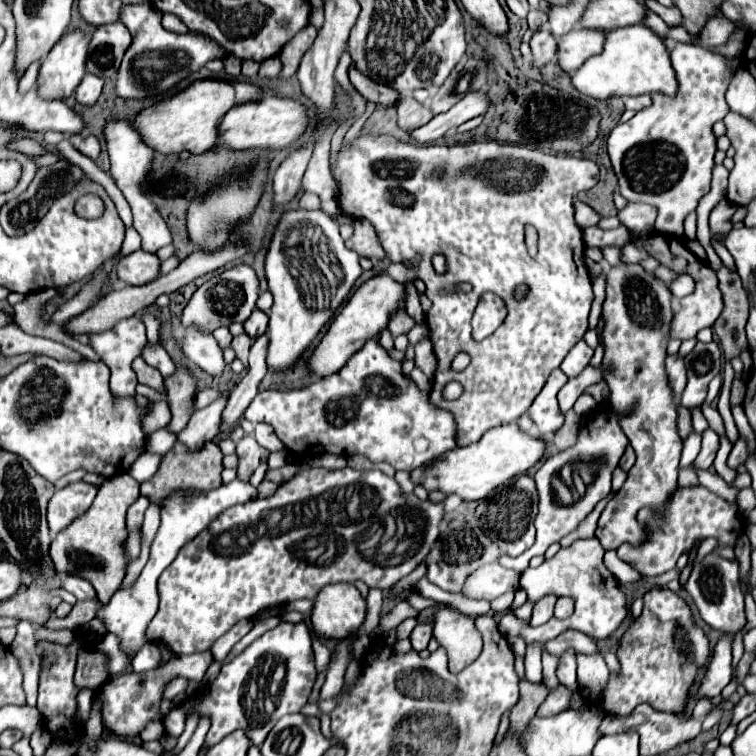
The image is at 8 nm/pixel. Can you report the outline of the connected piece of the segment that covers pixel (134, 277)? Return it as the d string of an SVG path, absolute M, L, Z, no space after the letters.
M137 250L129 256L123 256L117 266L117 278L125 284L137 286L137 284L147 284L151 280L157 278L157 270L159 270L159 258L155 254L147 254L143 250Z

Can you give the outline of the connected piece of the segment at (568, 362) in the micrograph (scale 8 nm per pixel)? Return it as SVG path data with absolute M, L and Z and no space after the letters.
M579 340L579 342L571 348L571 352L565 356L565 360L561 362L561 370L563 370L569 378L573 378L575 374L579 374L579 372L589 364L591 356L593 356L593 350L585 344L585 340Z

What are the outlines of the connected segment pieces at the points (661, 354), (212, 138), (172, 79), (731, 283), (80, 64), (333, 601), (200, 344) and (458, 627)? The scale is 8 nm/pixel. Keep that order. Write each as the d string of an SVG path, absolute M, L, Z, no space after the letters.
M621 262L605 276L607 298L603 302L603 364L607 366L605 382L611 390L609 402L617 412L625 412L635 404L635 412L631 416L623 416L621 426L637 454L637 462L629 470L621 490L607 502L595 530L595 536L605 550L617 550L621 544L641 546L647 542L647 528L637 522L637 512L641 508L649 508L653 514L663 512L663 506L677 490L677 468L683 442L677 434L677 410L663 370L667 356L667 330L673 318L671 292L639 264Z
M195 80L177 94L143 108L135 116L133 126L139 130L143 142L147 142L147 146L159 154L179 154L183 150L189 150L191 154L203 154L219 144L217 126L219 118L223 118L223 112L227 114L227 110L231 110L231 106L237 106L239 102L259 98L259 92L259 86L247 82Z
M123 4L119 22L123 22L133 36L131 50L127 50L117 72L117 94L121 98L155 98L191 72L203 68L209 60L223 58L225 54L217 42L211 42L211 38L203 34L167 32L161 26L161 12L155 10L155 6Z
M721 264L717 270L717 278L719 288L723 290L725 310L721 312L721 318L713 324L713 332L719 336L719 344L723 348L725 358L733 360L743 350L747 350L745 324L749 316L749 298L737 272Z
M81 30L67 32L41 60L37 94L45 100L71 98L85 74L87 40Z
M327 584L313 600L309 622L319 638L343 640L365 620L367 604L353 584Z
M195 326L183 328L183 354L211 376L223 372L223 352L211 332L201 332Z
M439 606L433 628L433 636L447 652L451 672L463 670L481 654L481 634L475 628L475 618L463 616L449 606Z

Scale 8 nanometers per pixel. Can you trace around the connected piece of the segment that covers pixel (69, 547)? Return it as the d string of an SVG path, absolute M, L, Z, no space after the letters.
M127 472L117 474L115 478L107 478L99 486L99 494L87 514L83 514L83 518L77 518L67 530L63 530L63 534L57 534L51 544L51 558L55 562L57 572L87 578L97 590L97 598L101 600L102 605L108 604L111 594L119 590L127 572L129 560L123 548L127 540L125 512L137 498L139 482L133 480Z

